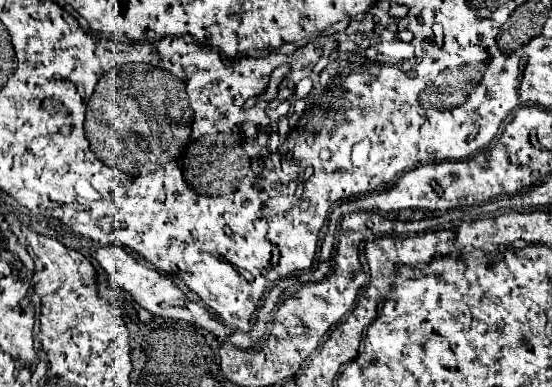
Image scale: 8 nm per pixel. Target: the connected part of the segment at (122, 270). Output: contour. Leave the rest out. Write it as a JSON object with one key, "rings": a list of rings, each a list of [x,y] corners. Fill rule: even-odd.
{"rings":[[[102,246],[96,252],[96,260],[107,274],[107,283],[111,288],[122,288],[126,292],[132,294],[132,298],[146,310],[150,310],[154,316],[166,316],[166,318],[174,318],[174,320],[182,320],[182,322],[190,322],[194,326],[200,328],[214,328],[216,320],[212,318],[212,314],[208,312],[208,308],[204,308],[202,304],[186,298],[186,294],[166,276],[162,276],[160,272],[140,264],[138,260],[134,260],[130,254],[126,254],[126,250],[122,246]]]}

